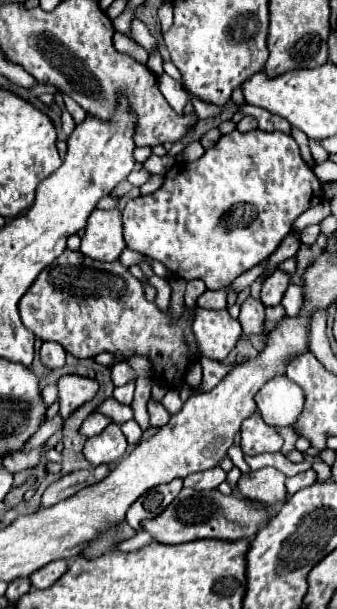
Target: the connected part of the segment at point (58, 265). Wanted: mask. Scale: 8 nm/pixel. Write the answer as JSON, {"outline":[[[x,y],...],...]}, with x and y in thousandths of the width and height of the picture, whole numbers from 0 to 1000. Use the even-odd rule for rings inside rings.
{"outline":[[[193,411],[193,414],[187,414],[187,417],[181,417],[151,437],[128,440],[122,450],[110,453],[110,460],[86,470],[80,483],[56,493],[56,516],[62,516],[68,532],[74,532],[74,535],[80,535],[110,555],[122,555],[122,558],[157,558],[157,562],[181,565],[181,568],[193,571],[193,578],[217,581],[223,588],[276,588],[276,585],[288,585],[294,578],[329,578],[329,581],[341,585],[335,598],[347,598],[347,594],[377,594],[377,591],[395,588],[395,585],[430,585],[430,588],[448,594],[448,604],[454,604],[454,624],[466,624],[466,627],[472,627],[478,634],[490,634],[490,637],[525,637],[525,634],[543,627],[561,598],[579,594],[579,591],[596,585],[591,568],[585,568],[585,562],[579,562],[579,552],[573,552],[573,545],[567,545],[567,532],[573,532],[573,519],[579,519],[579,506],[561,509],[561,506],[549,502],[543,516],[537,516],[525,525],[513,525],[513,519],[507,519],[501,509],[472,509],[460,496],[442,496],[442,493],[430,489],[424,466],[418,466],[407,456],[395,456],[395,450],[383,447],[383,440],[371,440],[353,427],[341,427],[341,430],[288,430],[288,427],[276,427],[276,424],[246,424],[240,414]]]}

